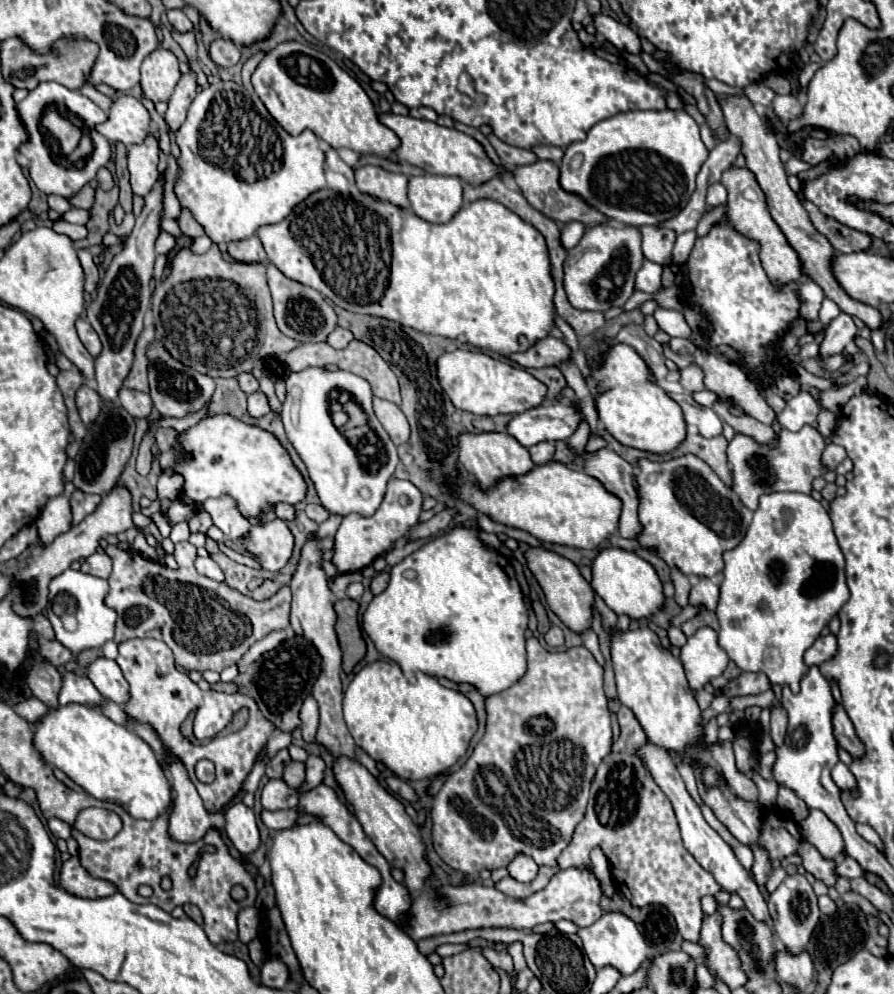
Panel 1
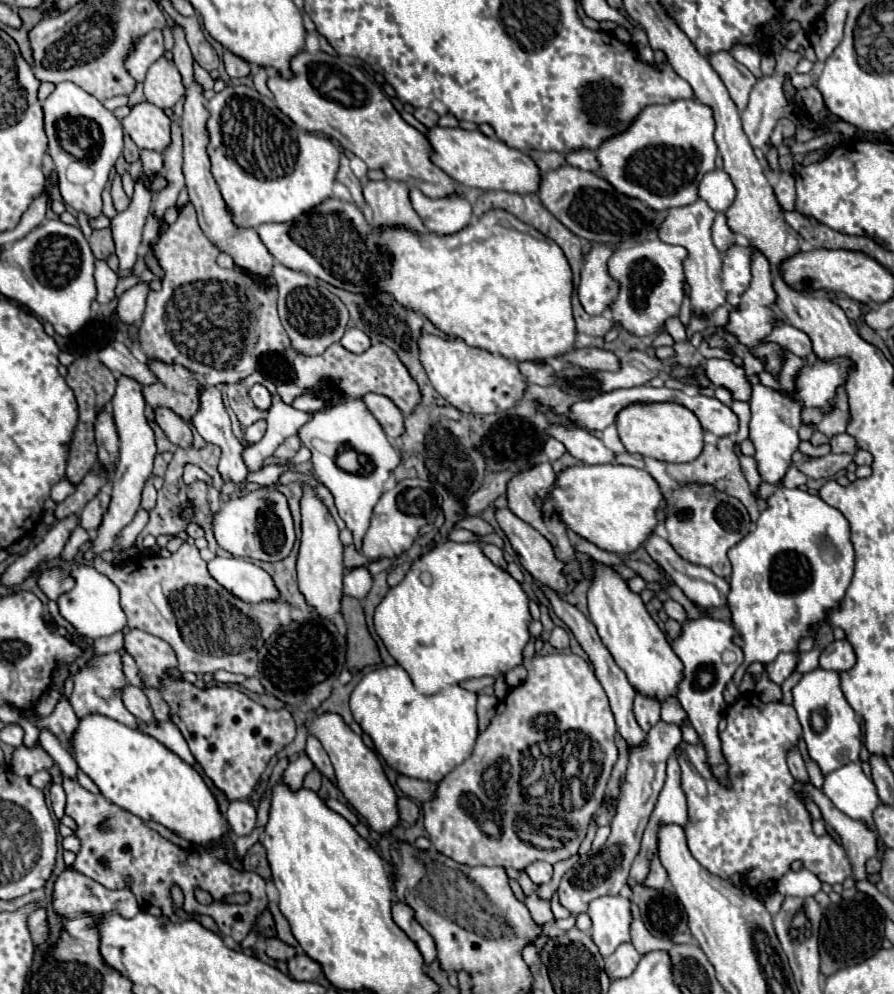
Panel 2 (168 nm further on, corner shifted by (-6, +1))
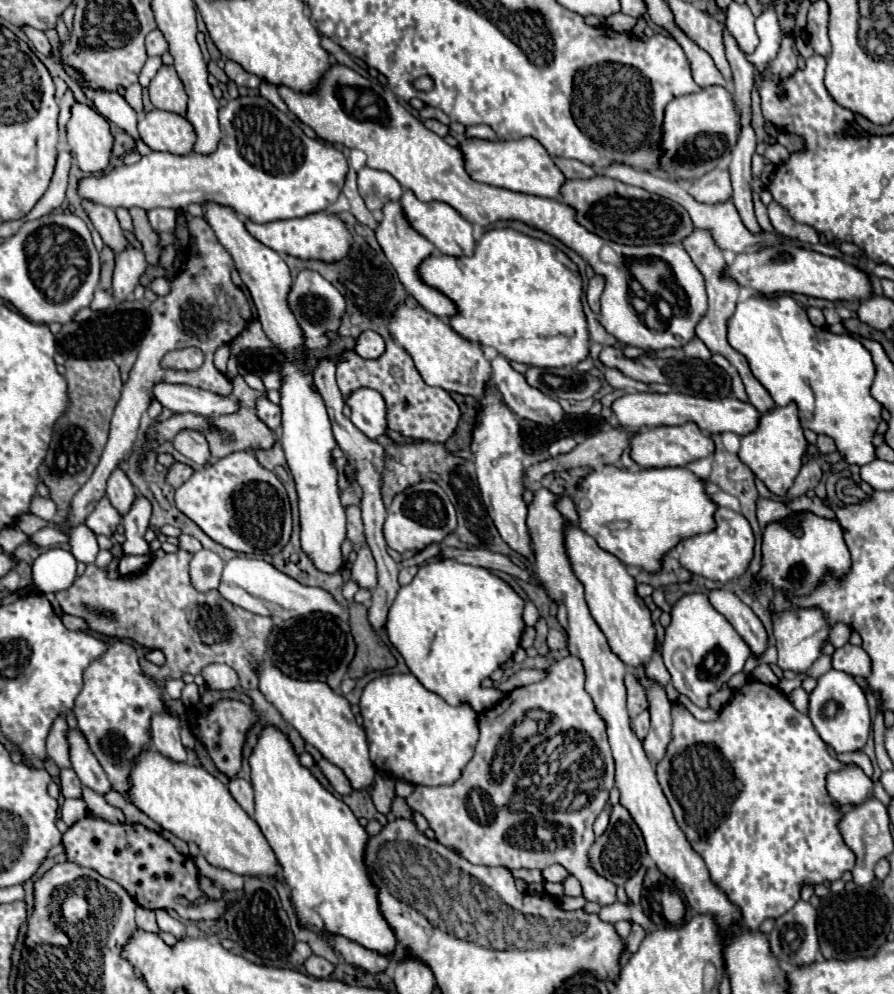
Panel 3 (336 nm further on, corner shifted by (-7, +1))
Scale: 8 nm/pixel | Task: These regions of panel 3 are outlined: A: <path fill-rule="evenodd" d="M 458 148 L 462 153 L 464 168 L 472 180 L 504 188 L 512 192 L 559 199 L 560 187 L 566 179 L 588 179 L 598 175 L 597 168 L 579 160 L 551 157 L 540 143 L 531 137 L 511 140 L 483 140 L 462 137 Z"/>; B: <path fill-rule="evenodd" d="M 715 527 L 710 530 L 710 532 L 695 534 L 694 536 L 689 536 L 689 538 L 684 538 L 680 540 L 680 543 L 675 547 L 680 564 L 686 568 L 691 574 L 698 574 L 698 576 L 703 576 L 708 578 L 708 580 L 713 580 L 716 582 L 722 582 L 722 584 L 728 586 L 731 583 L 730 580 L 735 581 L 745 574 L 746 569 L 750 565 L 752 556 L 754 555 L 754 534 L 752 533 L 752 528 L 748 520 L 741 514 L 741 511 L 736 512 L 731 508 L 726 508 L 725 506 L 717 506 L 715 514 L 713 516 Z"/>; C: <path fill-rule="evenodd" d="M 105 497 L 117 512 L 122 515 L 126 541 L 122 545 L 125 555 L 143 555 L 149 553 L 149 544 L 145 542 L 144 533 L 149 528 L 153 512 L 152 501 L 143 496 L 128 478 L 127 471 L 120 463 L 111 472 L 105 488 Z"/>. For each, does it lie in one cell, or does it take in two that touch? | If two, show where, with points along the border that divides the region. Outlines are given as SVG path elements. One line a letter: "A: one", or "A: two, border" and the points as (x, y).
A: two, border (553, 157), (553, 163), (566, 178)
B: one
C: two, border (135, 489), (131, 505), (123, 515)

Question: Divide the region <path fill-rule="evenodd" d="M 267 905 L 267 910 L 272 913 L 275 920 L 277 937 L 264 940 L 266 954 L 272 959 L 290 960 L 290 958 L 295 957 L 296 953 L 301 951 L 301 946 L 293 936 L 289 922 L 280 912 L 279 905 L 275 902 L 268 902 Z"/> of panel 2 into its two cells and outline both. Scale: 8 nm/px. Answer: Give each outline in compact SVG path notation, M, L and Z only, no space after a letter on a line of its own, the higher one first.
M268 902L268 911L272 913L272 916L275 920L275 929L277 931L277 938L281 939L282 942L285 942L285 944L289 944L289 946L293 946L298 950L301 951L301 946L299 946L298 942L296 941L296 938L293 936L293 933L291 932L291 928L289 926L289 922L287 919L283 916L283 913L280 912L279 905L275 902Z
M277 937L266 939L264 943L266 945L266 954L272 959L290 960L290 958L294 958L296 953L299 952L296 948L285 944L285 942L282 942L282 940Z

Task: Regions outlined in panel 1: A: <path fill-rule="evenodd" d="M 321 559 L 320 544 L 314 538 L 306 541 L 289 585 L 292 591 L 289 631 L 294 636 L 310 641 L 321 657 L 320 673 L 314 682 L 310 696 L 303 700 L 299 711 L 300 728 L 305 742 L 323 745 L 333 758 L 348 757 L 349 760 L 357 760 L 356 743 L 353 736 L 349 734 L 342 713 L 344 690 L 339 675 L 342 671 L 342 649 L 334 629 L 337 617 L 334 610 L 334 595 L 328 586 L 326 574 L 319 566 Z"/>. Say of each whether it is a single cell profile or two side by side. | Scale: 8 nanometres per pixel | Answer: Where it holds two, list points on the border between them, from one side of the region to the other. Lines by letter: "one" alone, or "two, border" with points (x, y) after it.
A: two, border (310, 696), (317, 703), (319, 715), (314, 741)

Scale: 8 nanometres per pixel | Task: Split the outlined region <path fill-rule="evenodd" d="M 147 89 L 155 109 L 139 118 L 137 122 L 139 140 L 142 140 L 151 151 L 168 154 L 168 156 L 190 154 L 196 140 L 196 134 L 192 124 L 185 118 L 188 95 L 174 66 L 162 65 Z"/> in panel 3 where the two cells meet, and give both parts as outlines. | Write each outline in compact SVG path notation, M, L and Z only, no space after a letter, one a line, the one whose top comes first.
M162 65L147 89L155 109L185 115L188 95L173 65Z
M153 109L137 122L139 140L151 151L171 155L188 155L196 140L194 127L185 115Z

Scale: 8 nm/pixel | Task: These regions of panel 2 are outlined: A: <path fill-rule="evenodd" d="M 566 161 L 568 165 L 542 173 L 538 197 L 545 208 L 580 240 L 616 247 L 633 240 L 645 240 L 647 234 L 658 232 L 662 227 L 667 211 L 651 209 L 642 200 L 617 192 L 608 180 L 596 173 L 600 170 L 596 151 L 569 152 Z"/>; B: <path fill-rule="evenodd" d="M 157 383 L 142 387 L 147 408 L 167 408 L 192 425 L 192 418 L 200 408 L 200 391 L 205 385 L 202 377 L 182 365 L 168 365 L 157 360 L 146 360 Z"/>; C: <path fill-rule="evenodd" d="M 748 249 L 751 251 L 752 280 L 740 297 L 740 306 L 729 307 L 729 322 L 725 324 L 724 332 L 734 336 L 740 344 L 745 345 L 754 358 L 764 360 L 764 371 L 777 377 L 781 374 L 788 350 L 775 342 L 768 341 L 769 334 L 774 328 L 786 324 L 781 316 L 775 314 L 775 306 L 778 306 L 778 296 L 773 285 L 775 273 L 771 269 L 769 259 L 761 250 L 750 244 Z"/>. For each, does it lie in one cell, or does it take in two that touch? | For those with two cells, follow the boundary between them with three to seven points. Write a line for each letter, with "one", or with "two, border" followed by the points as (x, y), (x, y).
A: two, border (568, 165), (582, 169), (595, 173)
B: one
C: one

